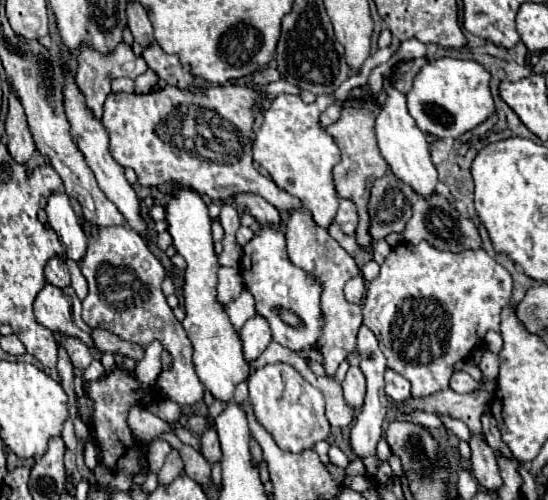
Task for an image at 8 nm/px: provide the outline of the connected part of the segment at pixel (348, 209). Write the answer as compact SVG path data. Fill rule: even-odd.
M340 200L340 208L338 208L334 220L338 222L338 226L342 228L344 234L354 236L356 224L358 224L358 214L356 214L354 202L352 202L352 200Z

